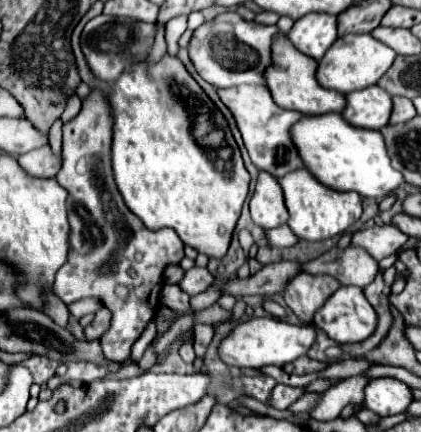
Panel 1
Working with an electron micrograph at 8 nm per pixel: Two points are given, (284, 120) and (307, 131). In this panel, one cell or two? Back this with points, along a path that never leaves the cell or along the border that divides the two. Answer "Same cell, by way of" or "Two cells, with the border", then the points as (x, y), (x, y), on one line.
Two cells, with the border (305, 117), (302, 121), (295, 123), (293, 138), (298, 146), (299, 155), (302, 156), (303, 163), (306, 163), (306, 170)

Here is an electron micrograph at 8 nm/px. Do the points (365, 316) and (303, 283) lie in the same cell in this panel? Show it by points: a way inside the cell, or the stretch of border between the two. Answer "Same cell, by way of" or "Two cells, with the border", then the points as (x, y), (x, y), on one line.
Two cells, with the border (313, 324), (315, 313), (342, 286)

